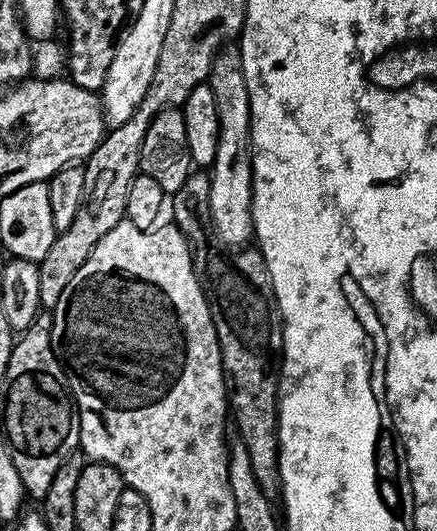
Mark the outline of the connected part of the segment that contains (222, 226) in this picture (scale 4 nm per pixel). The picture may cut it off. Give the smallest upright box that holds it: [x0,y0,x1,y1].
[207,43,253,247]

